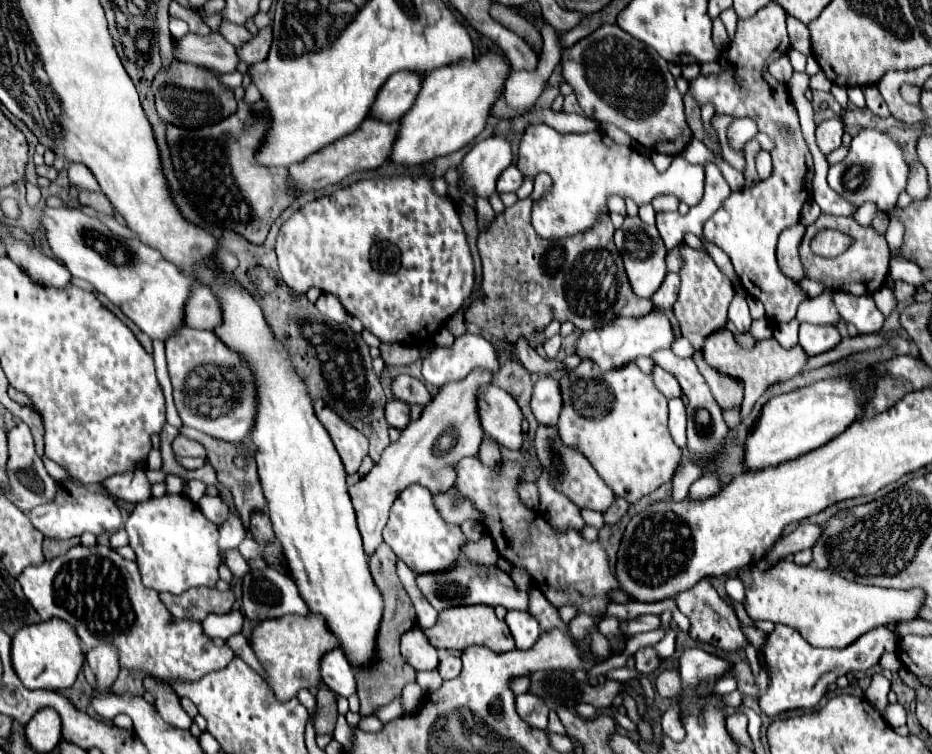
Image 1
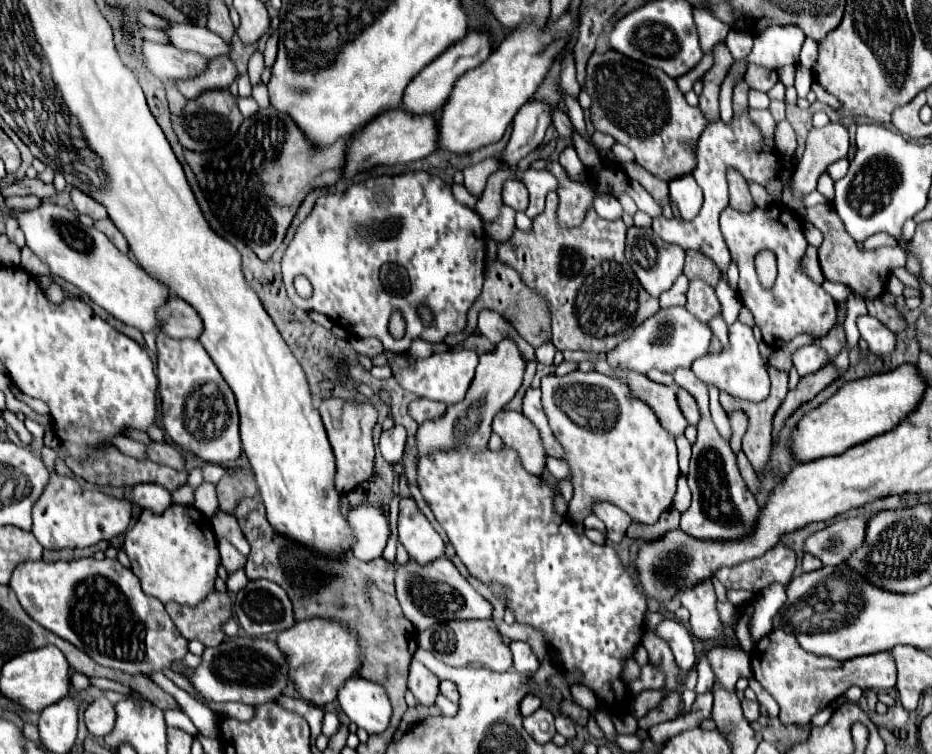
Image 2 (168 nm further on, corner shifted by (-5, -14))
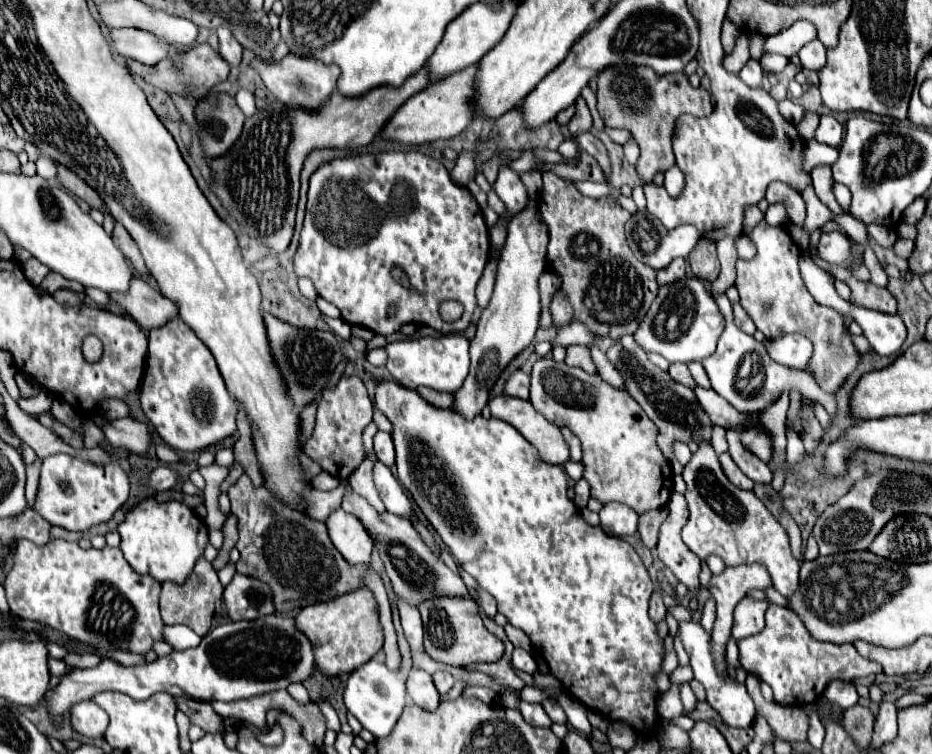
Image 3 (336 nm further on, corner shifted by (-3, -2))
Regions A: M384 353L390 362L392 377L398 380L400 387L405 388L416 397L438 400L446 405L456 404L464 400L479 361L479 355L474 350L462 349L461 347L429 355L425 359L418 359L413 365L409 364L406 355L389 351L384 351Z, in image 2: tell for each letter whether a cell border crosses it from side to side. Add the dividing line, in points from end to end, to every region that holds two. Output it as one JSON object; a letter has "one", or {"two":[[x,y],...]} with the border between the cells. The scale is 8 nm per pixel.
{"A":"one"}

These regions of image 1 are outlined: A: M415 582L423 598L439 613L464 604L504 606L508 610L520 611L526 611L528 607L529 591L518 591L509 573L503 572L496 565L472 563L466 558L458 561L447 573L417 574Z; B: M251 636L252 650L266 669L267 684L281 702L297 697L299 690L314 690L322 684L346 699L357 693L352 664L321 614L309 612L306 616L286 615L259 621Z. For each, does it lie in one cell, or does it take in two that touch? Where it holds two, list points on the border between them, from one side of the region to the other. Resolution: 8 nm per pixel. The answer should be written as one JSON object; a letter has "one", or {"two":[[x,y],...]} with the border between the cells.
{"A":"one","B":{"two":[[340,648],[335,647],[329,650],[320,659],[319,669],[320,681],[322,683]]}}

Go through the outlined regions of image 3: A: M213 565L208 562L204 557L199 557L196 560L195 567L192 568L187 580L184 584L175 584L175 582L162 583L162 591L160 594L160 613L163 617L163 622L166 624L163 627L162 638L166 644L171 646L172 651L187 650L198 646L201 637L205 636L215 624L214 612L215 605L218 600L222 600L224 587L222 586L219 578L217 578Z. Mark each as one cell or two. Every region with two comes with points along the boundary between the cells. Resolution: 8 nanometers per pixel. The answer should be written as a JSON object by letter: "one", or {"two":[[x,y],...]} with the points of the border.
{"A":{"two":[[166,625],[186,625],[200,637]]}}

